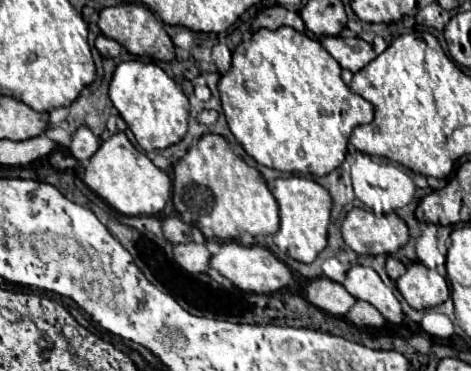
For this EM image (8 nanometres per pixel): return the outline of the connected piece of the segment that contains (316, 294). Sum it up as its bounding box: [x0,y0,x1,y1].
[306,277,356,317]

